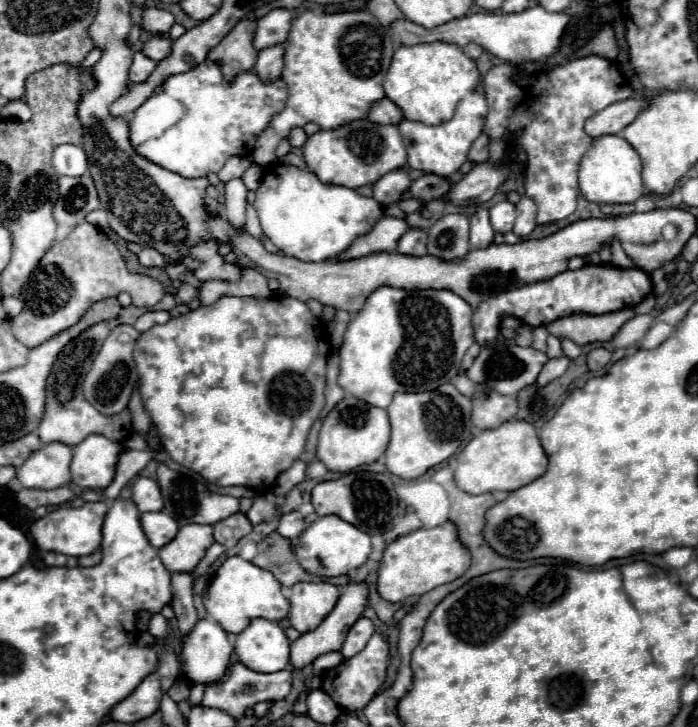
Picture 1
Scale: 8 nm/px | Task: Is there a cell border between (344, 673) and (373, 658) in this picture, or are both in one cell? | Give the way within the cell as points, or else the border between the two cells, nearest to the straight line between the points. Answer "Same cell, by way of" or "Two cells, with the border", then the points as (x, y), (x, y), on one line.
Same cell, by way of (361, 656)

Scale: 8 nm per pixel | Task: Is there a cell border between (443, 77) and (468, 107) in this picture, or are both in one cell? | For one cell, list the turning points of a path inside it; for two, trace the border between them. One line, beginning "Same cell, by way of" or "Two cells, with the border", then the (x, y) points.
Two cells, with the border (404, 119), (419, 121), (424, 123), (424, 125), (431, 126), (445, 123), (454, 116), (458, 103), (472, 93), (472, 91), (478, 89)

